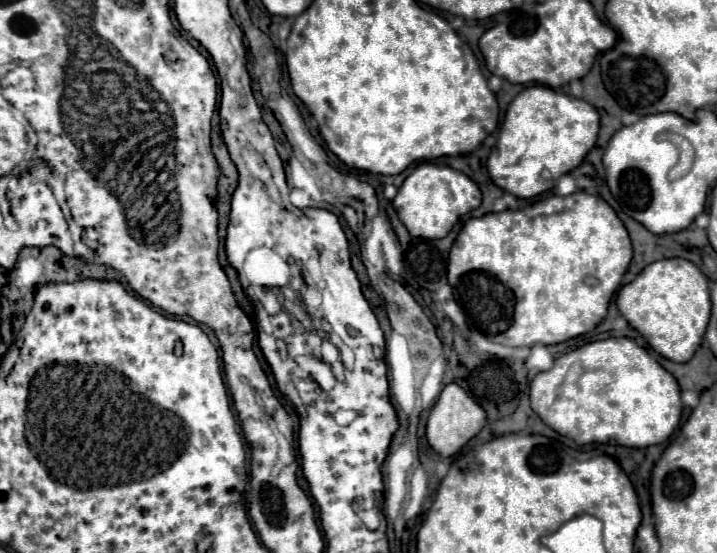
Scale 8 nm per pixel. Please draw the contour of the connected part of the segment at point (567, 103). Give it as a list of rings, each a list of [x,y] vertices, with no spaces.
[[[531,85],[511,101],[497,145],[487,159],[487,171],[493,183],[507,193],[521,199],[537,197],[583,163],[597,141],[597,133],[599,113],[593,105],[545,85]]]

